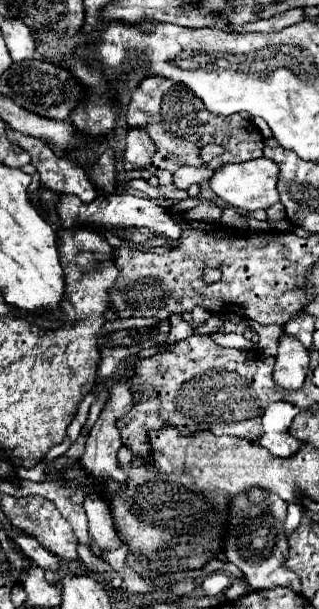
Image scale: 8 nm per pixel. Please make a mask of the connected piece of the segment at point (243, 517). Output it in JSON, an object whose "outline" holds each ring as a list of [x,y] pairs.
{"outline":[[[251,489],[249,493],[233,499],[225,539],[225,557],[245,573],[247,583],[255,591],[287,587],[291,591],[301,593],[301,581],[297,579],[297,575],[293,575],[293,571],[289,571],[287,567],[279,565],[283,563],[283,557],[287,557],[287,541],[283,533],[285,515],[287,503],[281,497],[263,493],[259,489]]]}

